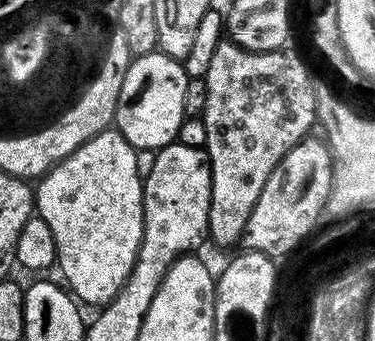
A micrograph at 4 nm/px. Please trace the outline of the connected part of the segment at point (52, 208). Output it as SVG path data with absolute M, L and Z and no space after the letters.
M107 129L100 132L96 137L92 137L76 153L64 157L52 170L46 172L36 183L36 215L48 223L48 228L52 231L55 239L55 253L57 255L56 267L62 270L65 286L72 292L75 300L79 304L91 303L94 309L101 308L107 303L111 303L120 293L120 289L128 281L132 269L136 265L138 250L142 244L142 230L144 229L144 209L142 208L142 188L144 186L143 176L136 165L136 157L139 152L131 143L122 136L117 129Z

